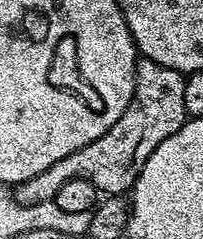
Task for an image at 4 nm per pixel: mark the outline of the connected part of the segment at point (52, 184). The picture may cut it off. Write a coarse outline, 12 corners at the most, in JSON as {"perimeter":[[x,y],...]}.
{"perimeter":[[138,59],[124,114],[95,142],[16,185],[21,204],[71,179],[128,193],[184,126],[185,76]]}

